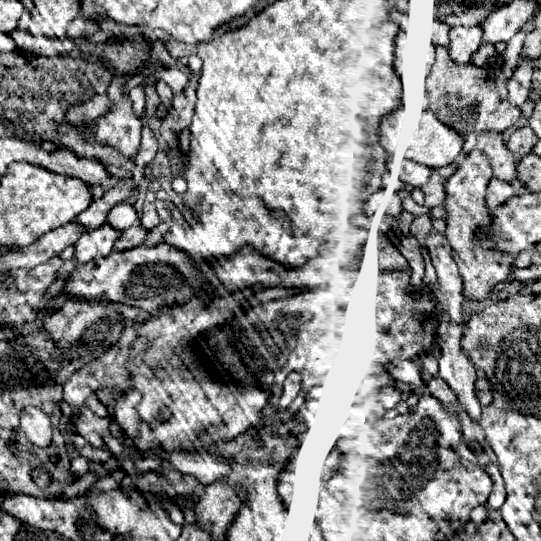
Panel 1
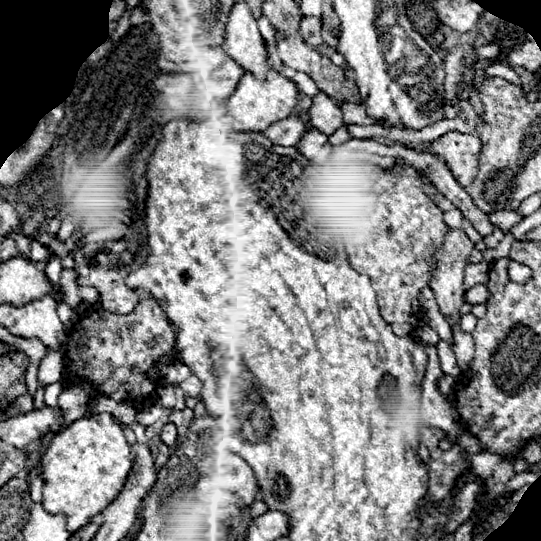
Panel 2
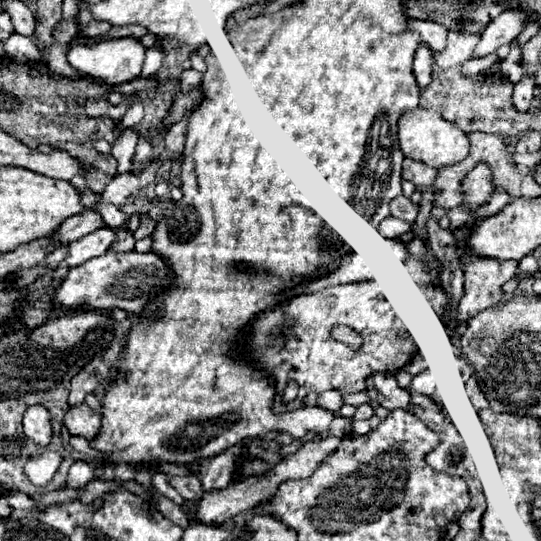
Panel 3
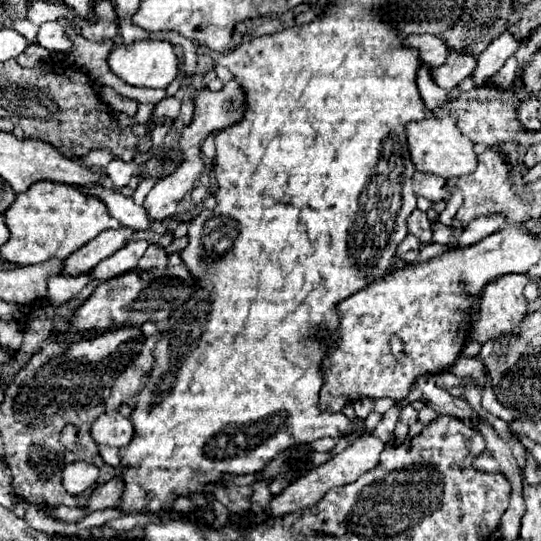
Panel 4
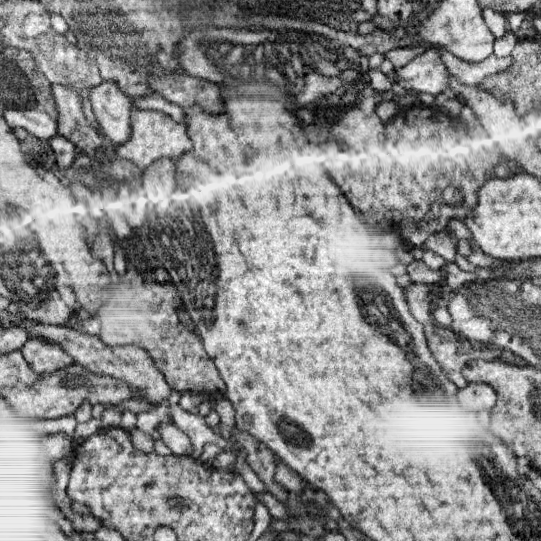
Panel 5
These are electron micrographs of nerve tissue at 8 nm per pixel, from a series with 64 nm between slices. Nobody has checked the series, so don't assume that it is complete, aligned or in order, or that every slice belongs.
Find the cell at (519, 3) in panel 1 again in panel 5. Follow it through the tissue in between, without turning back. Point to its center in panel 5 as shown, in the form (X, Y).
(110, 108)

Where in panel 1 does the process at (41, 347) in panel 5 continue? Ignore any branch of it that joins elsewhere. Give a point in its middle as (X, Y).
(480, 269)

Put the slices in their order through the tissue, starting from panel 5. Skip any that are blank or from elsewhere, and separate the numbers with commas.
5, 2, 4, 3, 1

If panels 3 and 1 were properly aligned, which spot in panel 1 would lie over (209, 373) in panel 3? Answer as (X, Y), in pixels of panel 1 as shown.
(213, 373)

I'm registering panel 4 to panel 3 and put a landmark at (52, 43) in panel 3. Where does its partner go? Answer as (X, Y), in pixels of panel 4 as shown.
(93, 48)

